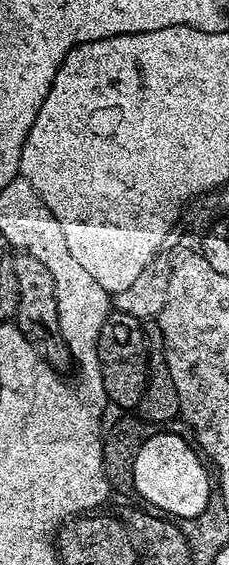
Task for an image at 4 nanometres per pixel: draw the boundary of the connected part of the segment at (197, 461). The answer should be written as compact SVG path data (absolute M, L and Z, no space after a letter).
M169 430L158 431L161 433L151 437L148 435L136 449L131 484L134 484L138 494L146 501L143 502L151 504L149 506L156 511L179 520L197 517L213 495L210 473L187 438L186 441L177 434L165 431Z

